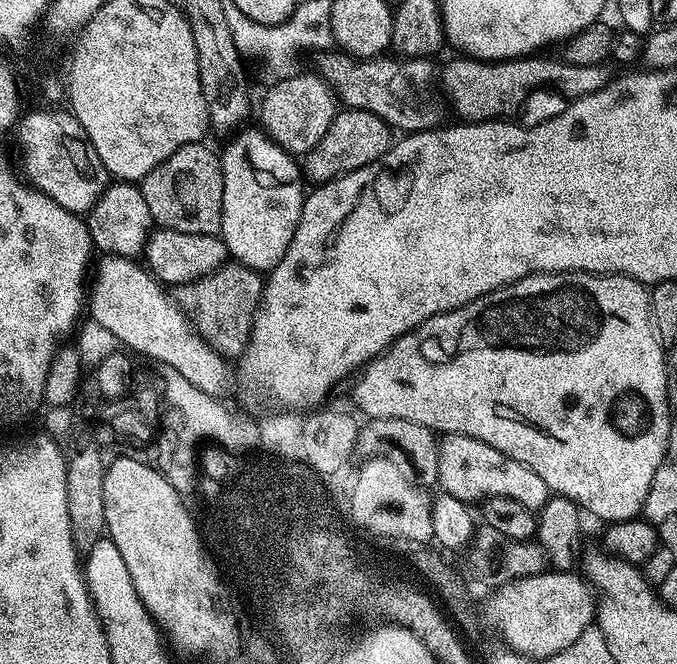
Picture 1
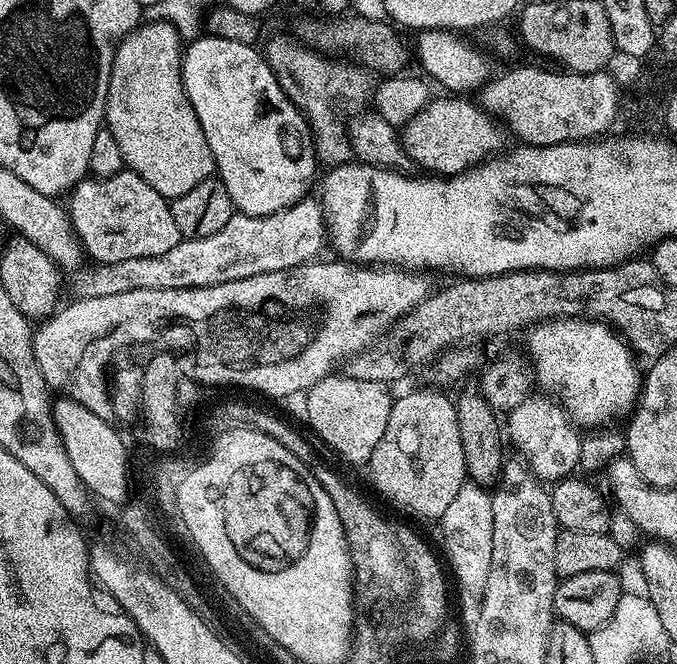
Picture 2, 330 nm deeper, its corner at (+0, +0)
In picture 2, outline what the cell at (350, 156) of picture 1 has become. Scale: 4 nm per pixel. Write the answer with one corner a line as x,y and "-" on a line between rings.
441,94
442,96
429,99
428,105
425,106
410,122
403,125
402,143
404,146
405,157
409,161
413,160
417,164
417,169
423,170
428,174
438,176
457,176
460,172
465,172
483,161
485,158
493,155
492,149
492,124
493,117
484,111
479,103
471,104
468,98
460,94

